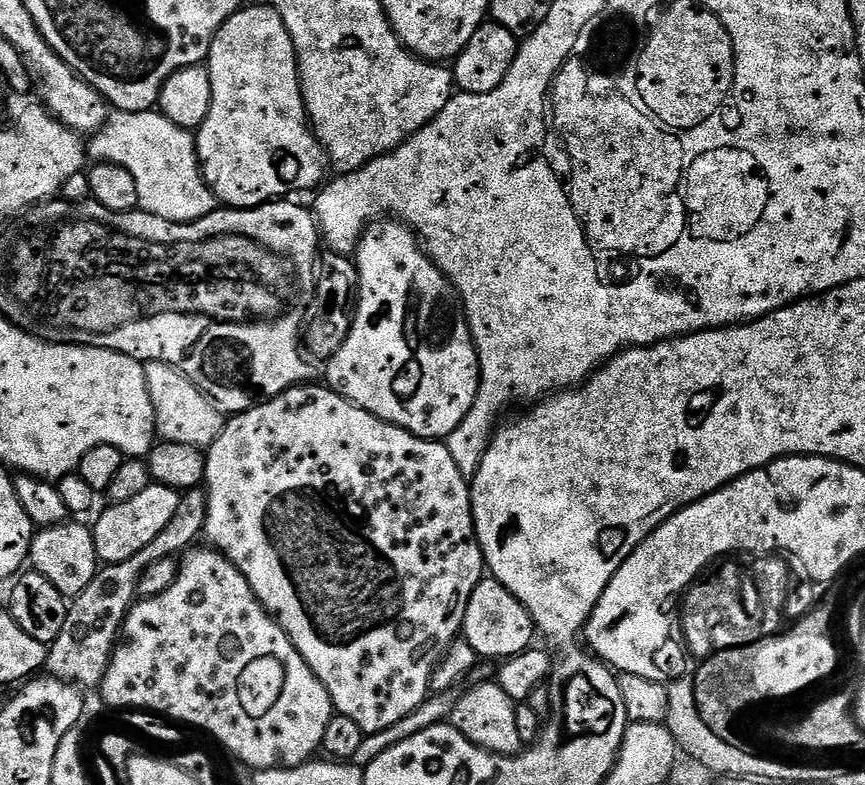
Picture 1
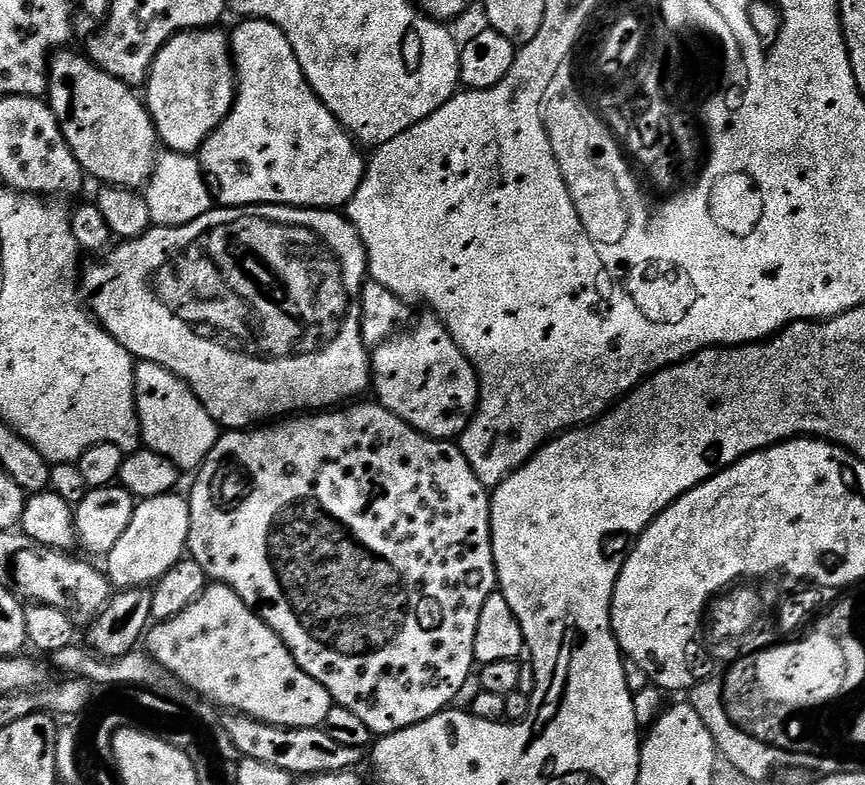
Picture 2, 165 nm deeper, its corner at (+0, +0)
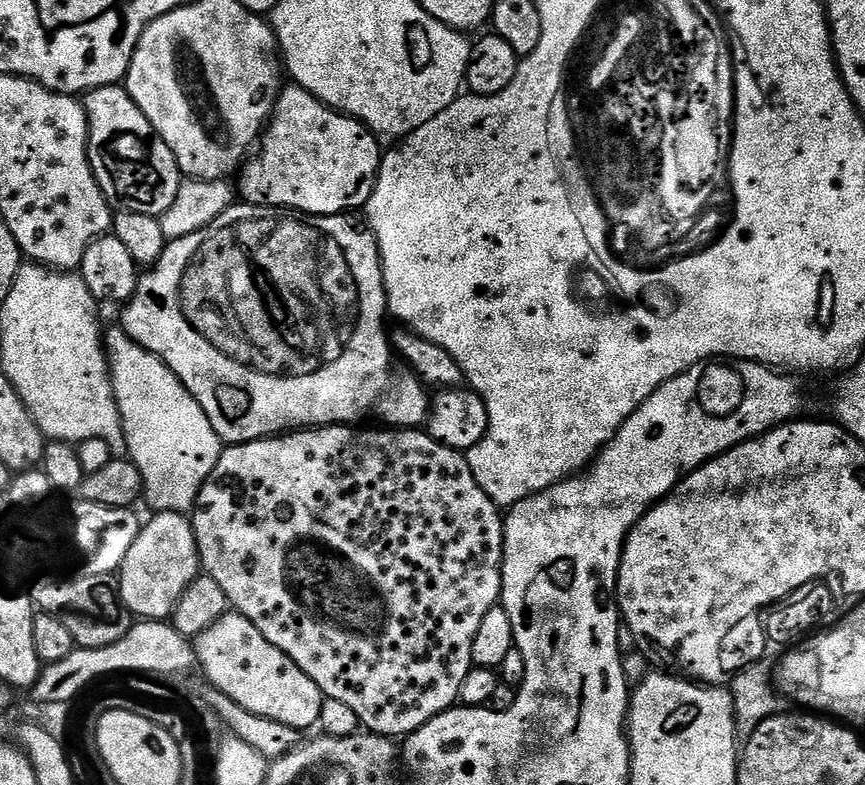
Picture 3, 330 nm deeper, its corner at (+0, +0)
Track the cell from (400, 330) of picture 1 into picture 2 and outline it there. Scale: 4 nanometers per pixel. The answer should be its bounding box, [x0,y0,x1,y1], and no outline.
[370,314,480,441]

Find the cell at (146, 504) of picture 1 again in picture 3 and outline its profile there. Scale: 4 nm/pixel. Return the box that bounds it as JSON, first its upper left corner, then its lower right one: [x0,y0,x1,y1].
[118,512,201,621]

